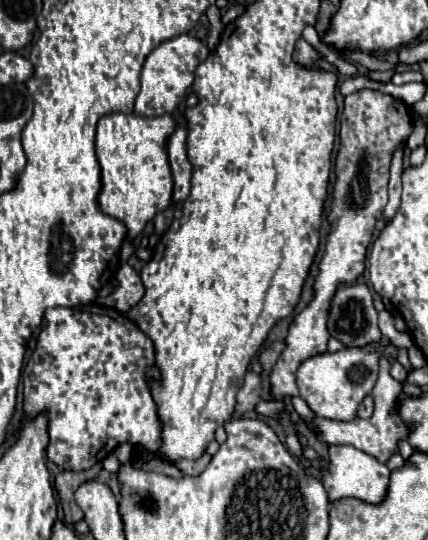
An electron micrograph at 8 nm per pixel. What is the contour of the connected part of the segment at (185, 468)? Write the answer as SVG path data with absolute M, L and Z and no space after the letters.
M205 452L201 458L197 458L197 460L187 460L187 458L181 458L181 460L175 460L175 462L171 462L173 466L177 466L183 474L189 474L189 476L197 476L197 474L201 474L203 470L205 470L205 464L209 464L209 460L211 460L211 456Z

